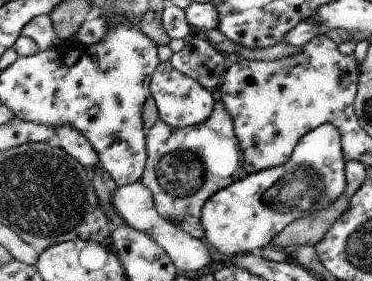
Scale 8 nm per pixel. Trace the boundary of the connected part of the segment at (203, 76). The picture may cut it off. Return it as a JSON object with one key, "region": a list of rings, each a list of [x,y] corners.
{"region":[[[193,37],[170,59],[170,64],[181,74],[193,78],[207,91],[219,84],[229,65],[227,55],[220,52],[208,39]]]}

